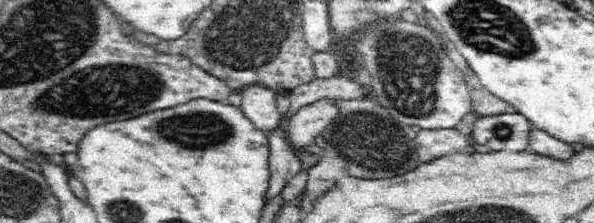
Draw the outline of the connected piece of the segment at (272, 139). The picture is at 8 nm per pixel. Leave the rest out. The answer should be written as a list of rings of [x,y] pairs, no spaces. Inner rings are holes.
[[[279,125],[268,135],[269,140],[269,186],[265,205],[281,194],[282,189],[301,170],[295,149],[288,142],[288,134]]]

